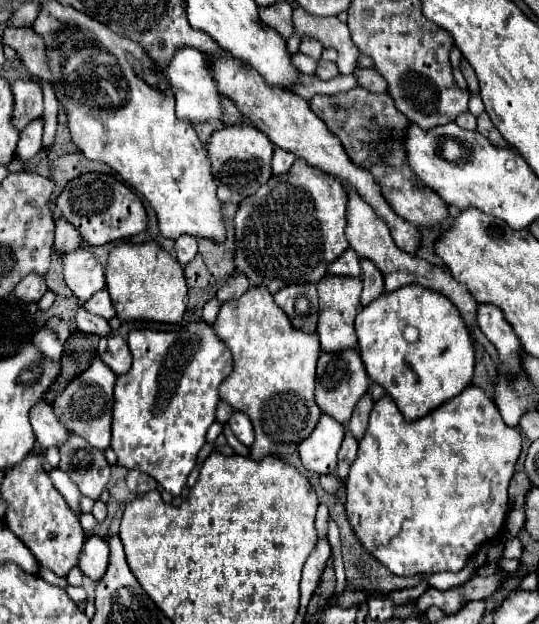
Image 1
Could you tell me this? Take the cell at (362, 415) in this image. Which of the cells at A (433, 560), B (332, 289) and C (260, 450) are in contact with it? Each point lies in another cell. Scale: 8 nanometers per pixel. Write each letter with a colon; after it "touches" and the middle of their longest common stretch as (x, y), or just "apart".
A: touches (368, 422)
B: apart
C: apart

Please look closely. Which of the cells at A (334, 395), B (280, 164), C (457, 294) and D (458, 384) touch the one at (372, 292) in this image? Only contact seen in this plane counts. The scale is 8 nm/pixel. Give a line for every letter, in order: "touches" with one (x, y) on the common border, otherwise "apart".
A: apart
B: apart
C: touches (378, 268)
D: touches (374, 299)

